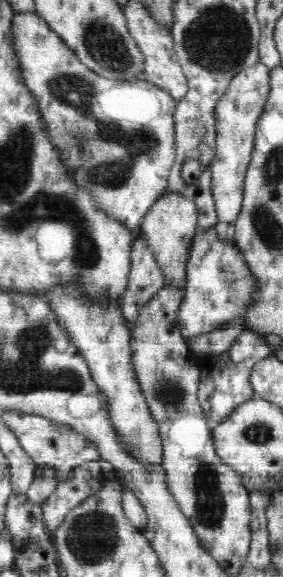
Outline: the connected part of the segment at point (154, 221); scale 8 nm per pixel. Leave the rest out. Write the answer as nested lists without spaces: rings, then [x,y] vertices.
[[[164,194],[155,201],[139,224],[137,233],[147,239],[147,245],[153,251],[153,259],[163,271],[163,288],[183,288],[186,286],[186,262],[190,257],[197,223],[198,210],[192,200],[178,194]]]

